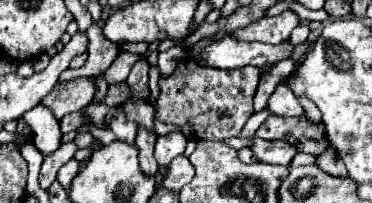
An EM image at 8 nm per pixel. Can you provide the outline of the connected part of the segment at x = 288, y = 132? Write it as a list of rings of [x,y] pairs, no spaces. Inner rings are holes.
[[[269,115],[255,135],[259,139],[285,139],[293,143],[299,151],[313,155],[321,155],[329,147],[323,127],[311,123],[307,117]]]

